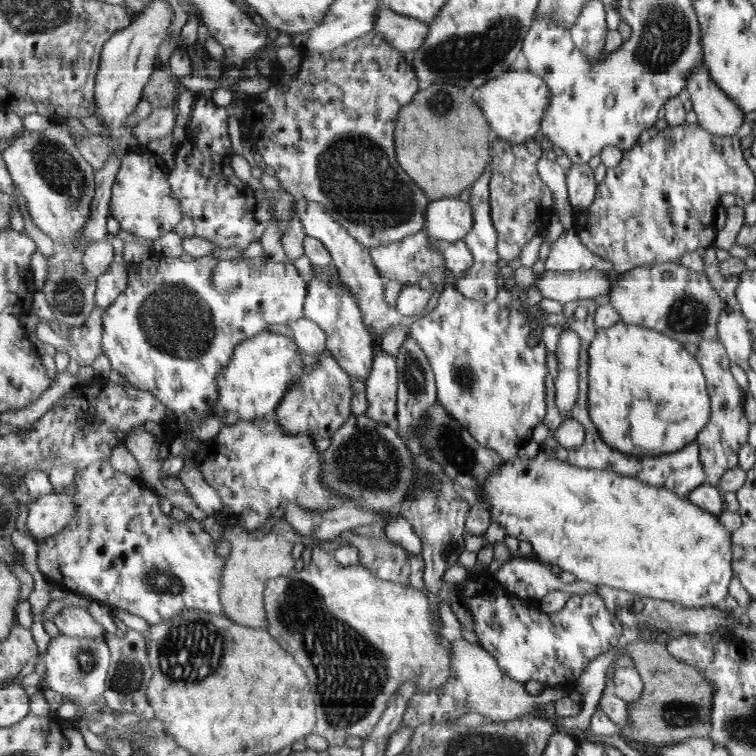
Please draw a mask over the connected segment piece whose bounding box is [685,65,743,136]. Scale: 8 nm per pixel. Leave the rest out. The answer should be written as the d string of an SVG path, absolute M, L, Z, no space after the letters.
M704 65L693 67L685 90L690 97L696 124L713 135L734 135L743 122L743 112L711 80Z

